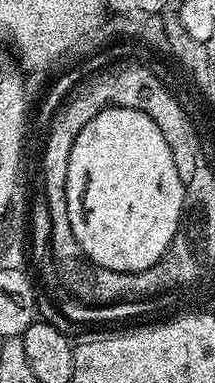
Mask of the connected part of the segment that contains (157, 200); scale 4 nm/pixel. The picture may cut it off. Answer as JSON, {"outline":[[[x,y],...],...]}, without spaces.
{"outline":[[[127,107],[107,108],[75,139],[75,147],[71,147],[71,163],[67,163],[67,219],[71,219],[71,231],[75,231],[75,239],[79,247],[99,267],[107,267],[111,271],[120,273],[138,273],[147,267],[151,267],[165,254],[175,231],[181,226],[181,212],[183,211],[183,183],[179,179],[179,171],[175,171],[175,159],[171,155],[171,147],[167,147],[167,139],[163,139],[163,131],[155,127],[151,115],[143,115],[143,111],[135,111]]]}

